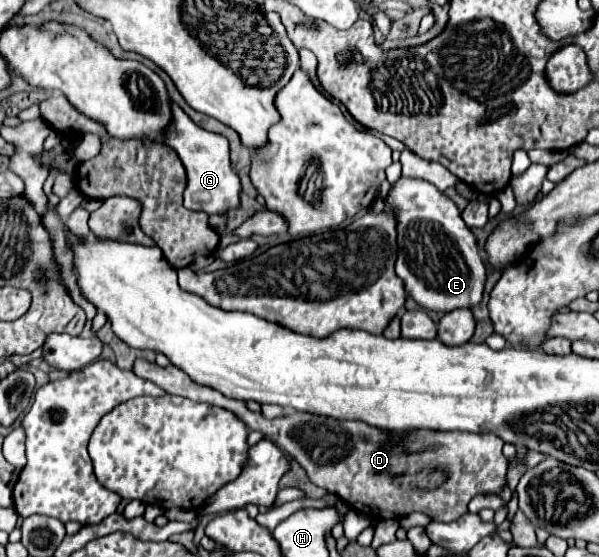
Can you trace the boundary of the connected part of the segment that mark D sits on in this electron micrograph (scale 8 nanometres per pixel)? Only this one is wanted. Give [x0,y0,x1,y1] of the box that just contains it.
[134,359,508,523]

